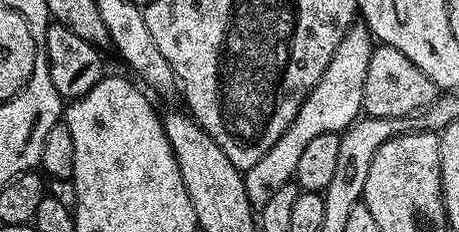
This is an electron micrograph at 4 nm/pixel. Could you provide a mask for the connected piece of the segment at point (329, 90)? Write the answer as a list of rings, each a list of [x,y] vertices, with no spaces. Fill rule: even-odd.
[[[354,23],[347,35],[343,35],[339,47],[335,47],[331,63],[327,63],[327,71],[323,71],[319,83],[310,91],[307,99],[303,99],[295,119],[291,119],[291,127],[287,127],[287,131],[275,139],[275,147],[271,147],[271,151],[267,151],[267,155],[263,155],[255,167],[244,170],[247,199],[253,204],[254,210],[260,211],[271,200],[271,195],[279,191],[279,187],[294,180],[303,150],[318,135],[340,135],[362,116],[363,86],[367,83],[367,67],[371,64],[374,48],[375,38],[364,24]]]

